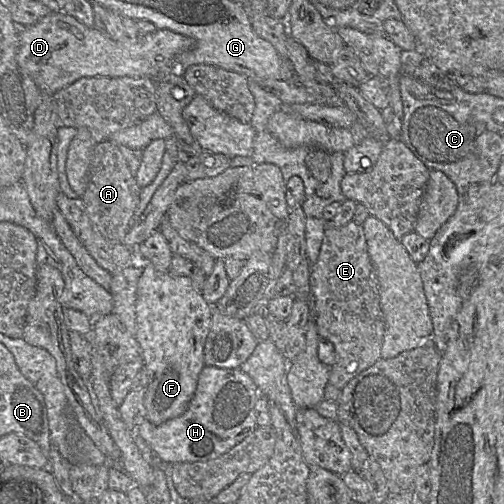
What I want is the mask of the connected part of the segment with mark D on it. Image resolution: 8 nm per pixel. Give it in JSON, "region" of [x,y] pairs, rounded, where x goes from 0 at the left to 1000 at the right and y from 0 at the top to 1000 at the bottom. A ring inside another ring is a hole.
{"region":[[[107,20],[38,67],[32,117],[81,183],[107,188],[161,155],[298,153],[337,147],[347,115],[387,93],[379,73],[329,58],[260,75],[226,79],[188,54],[173,54],[141,30]]]}

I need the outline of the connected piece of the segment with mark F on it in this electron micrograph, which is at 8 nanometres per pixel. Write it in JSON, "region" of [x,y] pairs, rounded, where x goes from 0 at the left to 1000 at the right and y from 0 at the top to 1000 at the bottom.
{"region":[[[290,516],[272,567],[270,675],[282,696],[286,730],[298,744],[286,804],[290,810],[288,831],[304,843],[317,843],[331,833],[349,829],[371,813],[389,776],[395,742],[407,728],[403,694],[417,653],[419,623],[421,607],[383,567],[377,552],[341,548],[335,540],[313,538],[296,516]]]}

